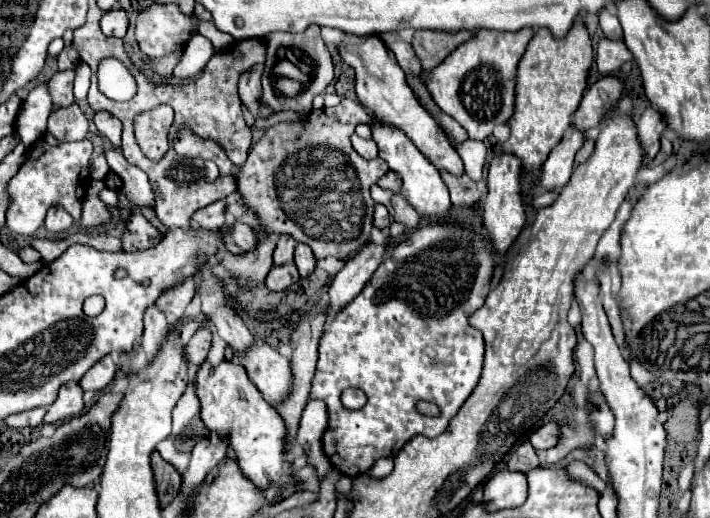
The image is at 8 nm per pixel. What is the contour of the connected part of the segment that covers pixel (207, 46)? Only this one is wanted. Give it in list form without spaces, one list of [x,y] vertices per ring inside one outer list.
[[[193,34],[189,44],[185,46],[183,60],[173,68],[173,76],[179,80],[187,80],[187,78],[197,76],[205,68],[205,64],[209,62],[209,58],[213,54],[215,54],[213,44],[205,36]]]

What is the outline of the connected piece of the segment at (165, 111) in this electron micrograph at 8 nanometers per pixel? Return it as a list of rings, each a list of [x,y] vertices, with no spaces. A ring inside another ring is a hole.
[[[157,106],[136,116],[134,130],[136,140],[151,160],[161,160],[169,150],[169,128],[173,126],[173,108]]]

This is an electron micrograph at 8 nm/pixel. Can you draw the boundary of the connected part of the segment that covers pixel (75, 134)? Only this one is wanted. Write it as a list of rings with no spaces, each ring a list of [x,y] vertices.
[[[77,104],[53,110],[47,132],[57,140],[81,140],[87,136],[87,118]]]

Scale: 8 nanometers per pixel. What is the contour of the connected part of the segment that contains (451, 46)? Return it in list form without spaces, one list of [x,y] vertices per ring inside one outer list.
[[[421,30],[413,34],[413,52],[421,62],[421,72],[429,72],[431,68],[439,66],[457,46],[471,40],[473,32],[431,32]]]

